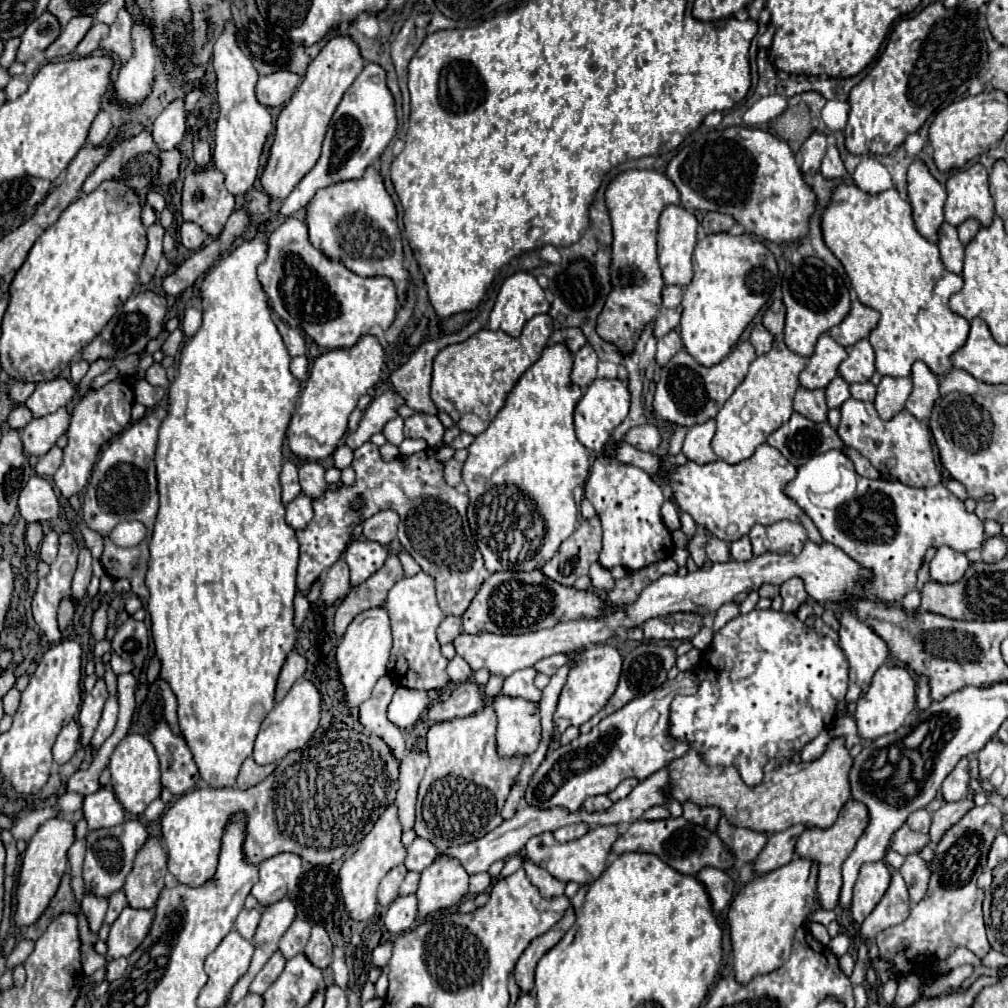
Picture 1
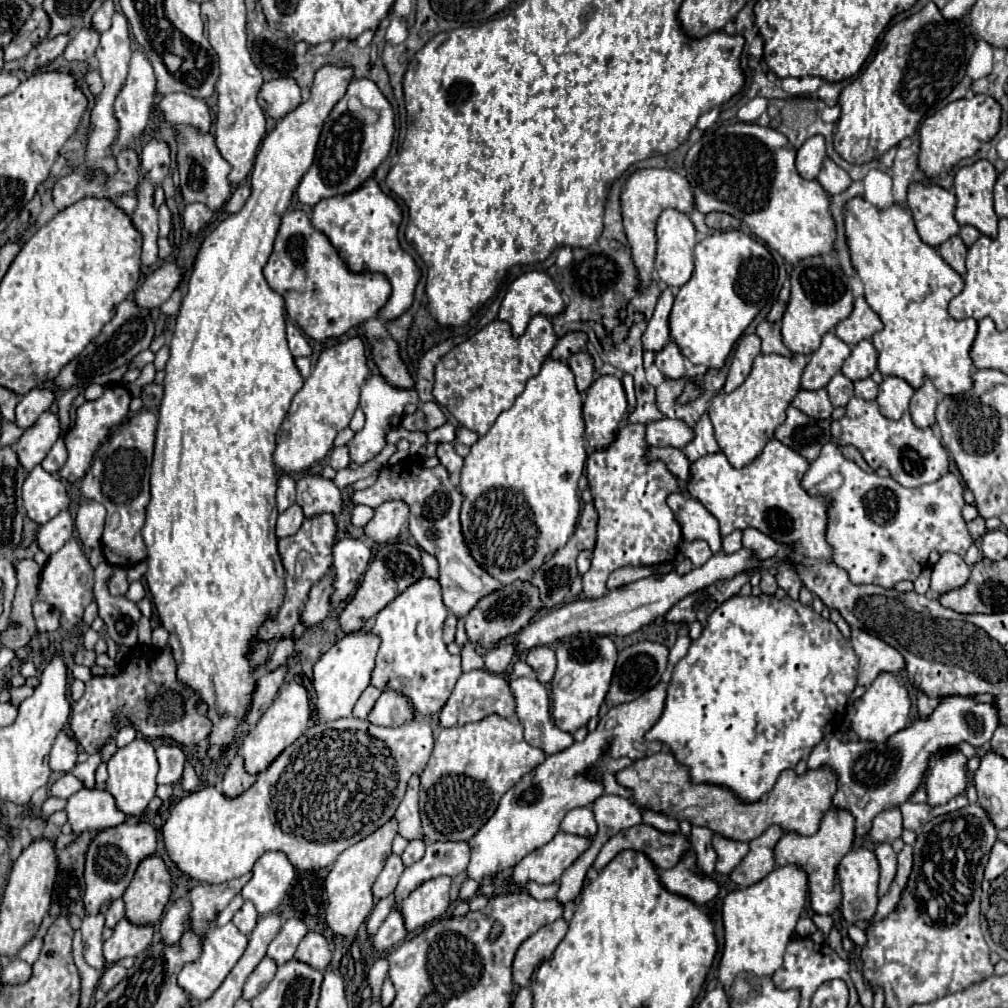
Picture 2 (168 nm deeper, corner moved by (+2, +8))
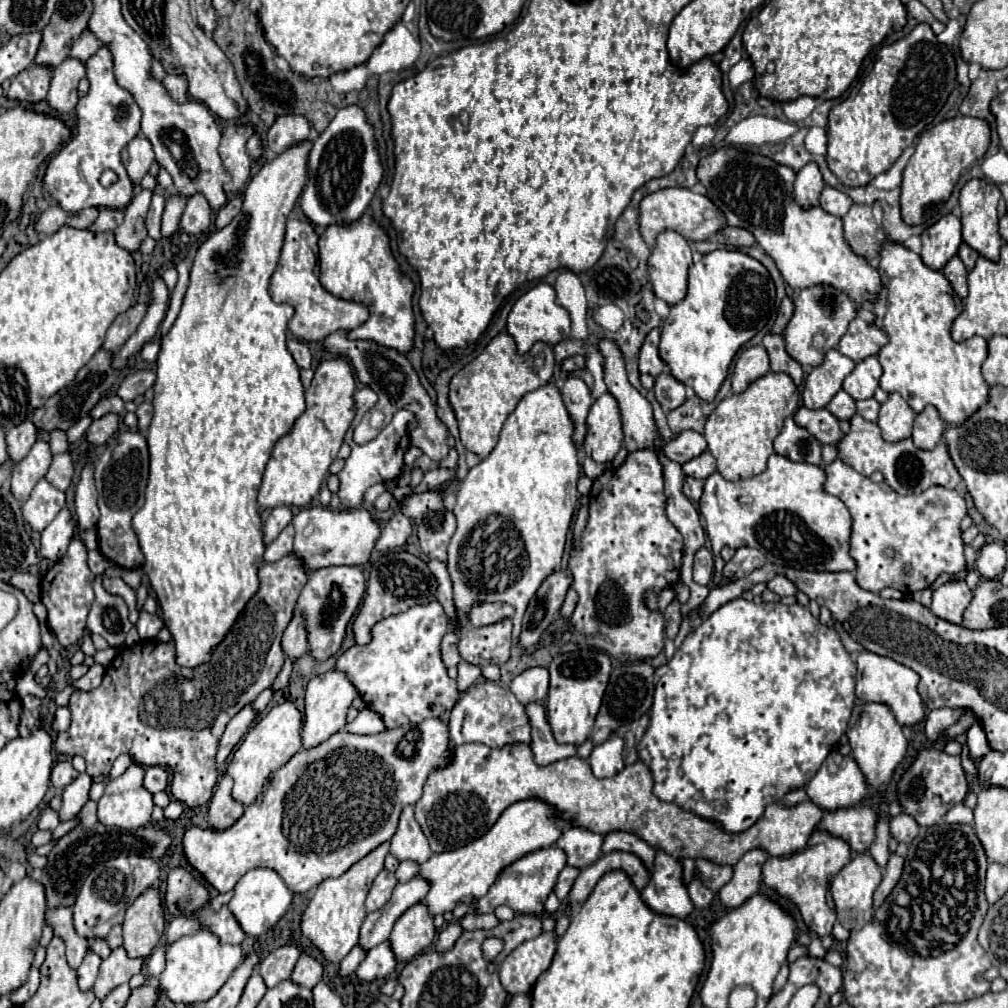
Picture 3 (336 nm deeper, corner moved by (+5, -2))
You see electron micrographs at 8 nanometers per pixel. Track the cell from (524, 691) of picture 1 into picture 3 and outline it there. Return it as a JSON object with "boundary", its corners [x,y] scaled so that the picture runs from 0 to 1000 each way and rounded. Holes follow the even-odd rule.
{"boundary":[[[529,696],[523,700],[523,710],[527,714],[527,744],[531,748],[531,756],[535,760],[543,760],[555,754],[563,754],[566,750],[572,750],[572,742],[564,738],[555,738],[549,732],[547,720],[543,716],[543,706],[537,698]]]}

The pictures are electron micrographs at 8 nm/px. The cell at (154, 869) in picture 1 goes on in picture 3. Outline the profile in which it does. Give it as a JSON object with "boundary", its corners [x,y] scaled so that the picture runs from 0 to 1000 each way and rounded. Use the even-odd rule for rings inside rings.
{"boundary":[[[148,881],[126,903],[122,915],[122,940],[130,950],[146,950],[164,925],[158,883]]]}

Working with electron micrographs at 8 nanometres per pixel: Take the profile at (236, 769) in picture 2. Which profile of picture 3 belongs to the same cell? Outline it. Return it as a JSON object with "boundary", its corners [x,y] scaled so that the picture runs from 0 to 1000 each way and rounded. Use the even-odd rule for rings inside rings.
{"boundary":[[[223,768],[215,778],[215,784],[211,786],[211,792],[207,798],[207,821],[211,823],[223,823],[231,819],[243,804],[239,796],[231,794],[229,780],[231,780],[231,774]]]}

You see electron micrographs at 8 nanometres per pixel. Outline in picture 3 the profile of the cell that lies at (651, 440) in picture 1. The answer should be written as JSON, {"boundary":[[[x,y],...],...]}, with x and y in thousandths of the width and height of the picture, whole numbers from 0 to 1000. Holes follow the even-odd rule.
{"boundary":[[[680,427],[658,442],[660,452],[674,460],[680,460],[680,458],[691,454],[699,446],[701,446],[701,438],[699,438],[697,431],[693,431],[689,427]]]}

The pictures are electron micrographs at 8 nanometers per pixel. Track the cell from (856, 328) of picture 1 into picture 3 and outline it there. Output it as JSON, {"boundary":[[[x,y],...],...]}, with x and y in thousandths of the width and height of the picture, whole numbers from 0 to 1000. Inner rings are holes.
{"boundary":[[[856,304],[850,310],[850,315],[842,321],[840,331],[834,335],[832,347],[844,357],[852,359],[860,353],[870,353],[872,347],[880,341],[880,337],[880,331],[868,321],[866,308]]]}

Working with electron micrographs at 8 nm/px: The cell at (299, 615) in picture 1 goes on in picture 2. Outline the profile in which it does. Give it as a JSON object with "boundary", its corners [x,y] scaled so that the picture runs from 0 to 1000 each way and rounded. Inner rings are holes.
{"boundary":[[[290,629],[278,633],[278,635],[274,637],[274,641],[272,641],[266,657],[264,657],[264,663],[266,663],[266,665],[272,665],[272,663],[276,663],[278,659],[282,659],[284,653],[292,647],[292,637],[294,637],[294,635],[292,635]]]}

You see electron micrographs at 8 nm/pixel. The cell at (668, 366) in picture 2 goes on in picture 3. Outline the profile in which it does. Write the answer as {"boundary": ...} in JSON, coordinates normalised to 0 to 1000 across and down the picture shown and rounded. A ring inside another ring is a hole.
{"boundary":[[[658,369],[650,375],[650,385],[648,385],[652,399],[658,403],[660,409],[674,405],[680,399],[680,383],[672,379],[666,371]]]}

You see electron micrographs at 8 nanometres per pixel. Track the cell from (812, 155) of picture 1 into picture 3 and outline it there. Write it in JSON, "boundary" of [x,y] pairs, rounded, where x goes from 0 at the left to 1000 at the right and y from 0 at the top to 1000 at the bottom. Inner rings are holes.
{"boundary":[[[809,161],[799,163],[793,171],[791,171],[791,179],[789,179],[789,200],[795,206],[807,206],[813,202],[813,190],[816,188],[816,177],[814,171],[811,167]]]}

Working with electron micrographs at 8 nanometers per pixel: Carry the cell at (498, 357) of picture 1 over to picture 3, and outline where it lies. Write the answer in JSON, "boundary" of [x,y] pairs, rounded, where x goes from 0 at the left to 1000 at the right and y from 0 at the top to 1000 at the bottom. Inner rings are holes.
{"boundary":[[[503,329],[491,333],[483,345],[459,367],[455,367],[447,377],[445,399],[451,407],[457,438],[459,442],[473,450],[475,454],[483,454],[495,437],[495,429],[503,413],[511,407],[515,397],[541,381],[547,379],[551,367],[551,351],[549,345],[541,339],[533,339],[523,351],[515,353],[511,347],[511,339]]]}

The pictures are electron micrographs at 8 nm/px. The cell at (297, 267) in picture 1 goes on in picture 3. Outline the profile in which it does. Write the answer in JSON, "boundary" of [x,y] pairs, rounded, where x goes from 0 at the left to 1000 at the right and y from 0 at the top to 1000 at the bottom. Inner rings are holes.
{"boundary":[[[287,216],[285,218],[285,232],[283,232],[283,242],[279,248],[279,256],[275,262],[275,268],[269,276],[269,296],[273,300],[283,300],[293,306],[293,313],[287,319],[287,327],[291,333],[311,339],[311,337],[320,337],[328,329],[334,327],[348,327],[360,321],[364,317],[364,304],[348,298],[338,298],[324,290],[318,280],[316,280],[316,246],[314,246],[316,232],[307,220]]]}

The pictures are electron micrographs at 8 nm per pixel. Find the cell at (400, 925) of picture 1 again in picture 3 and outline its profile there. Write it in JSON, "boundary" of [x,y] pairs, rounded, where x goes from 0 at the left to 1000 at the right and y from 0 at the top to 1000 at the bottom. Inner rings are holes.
{"boundary":[[[386,935],[376,937],[374,940],[366,942],[362,952],[354,960],[354,970],[360,974],[372,974],[372,972],[382,972],[386,966],[392,964],[392,948],[386,940]]]}

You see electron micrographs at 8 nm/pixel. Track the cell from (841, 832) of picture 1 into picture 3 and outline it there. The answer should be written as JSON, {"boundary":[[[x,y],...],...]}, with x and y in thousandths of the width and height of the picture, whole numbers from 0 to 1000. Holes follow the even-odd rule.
{"boundary":[[[809,825],[805,829],[805,835],[813,835],[809,839],[799,841],[797,845],[789,845],[785,849],[765,849],[757,857],[759,871],[757,875],[771,883],[773,889],[783,891],[785,897],[793,903],[797,915],[807,923],[811,929],[824,927],[826,917],[828,917],[828,903],[820,899],[820,883],[822,883],[822,873],[844,853],[844,843],[836,833],[828,833],[820,825]]]}

